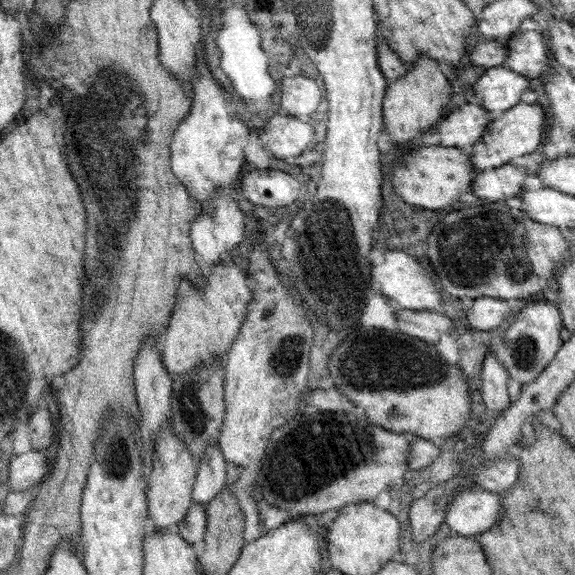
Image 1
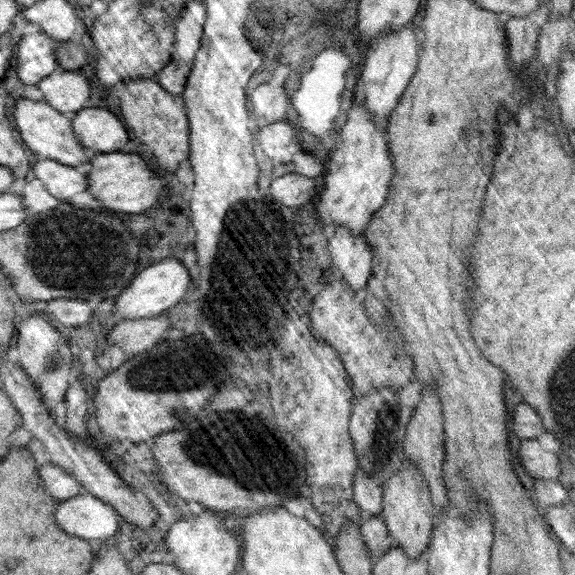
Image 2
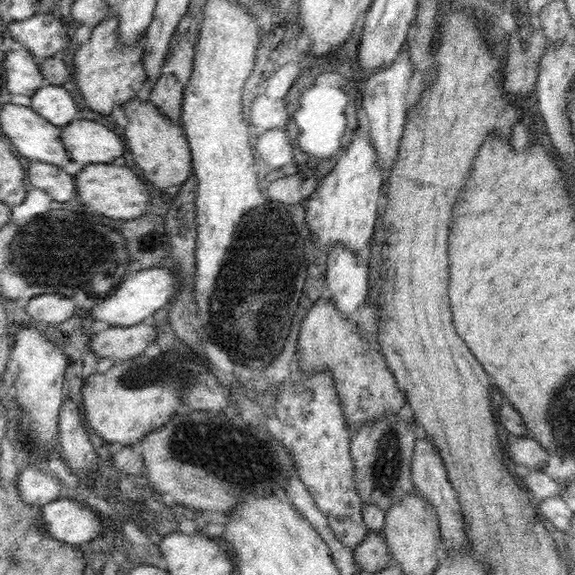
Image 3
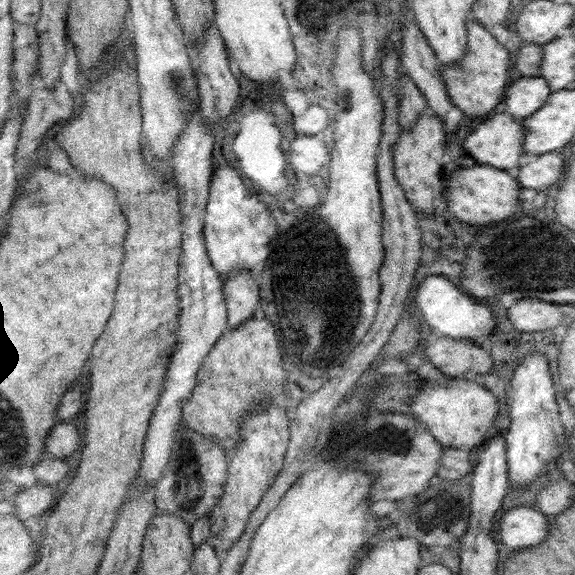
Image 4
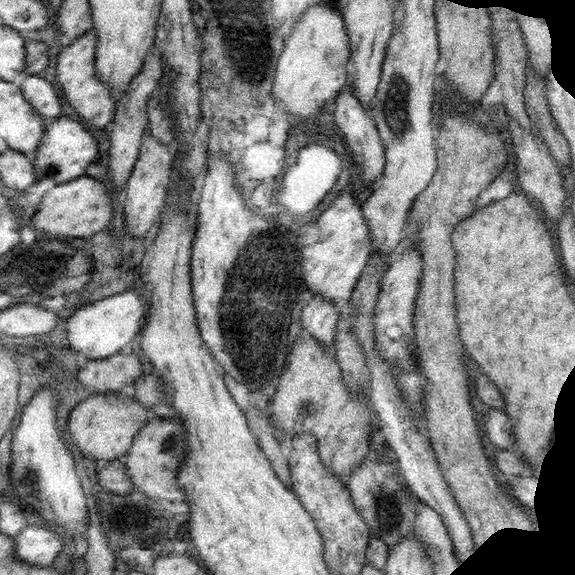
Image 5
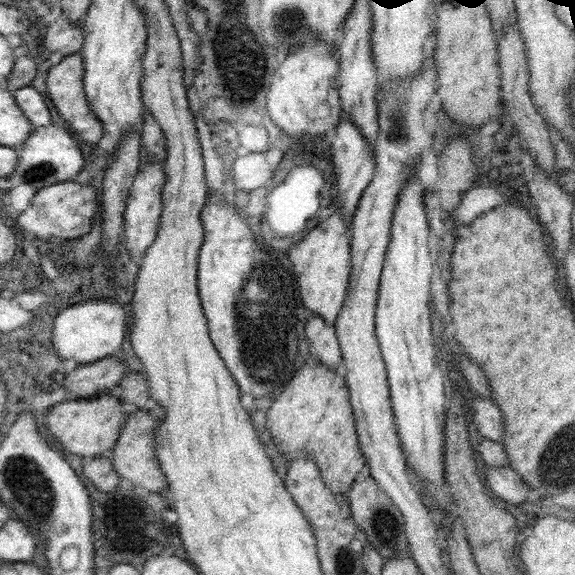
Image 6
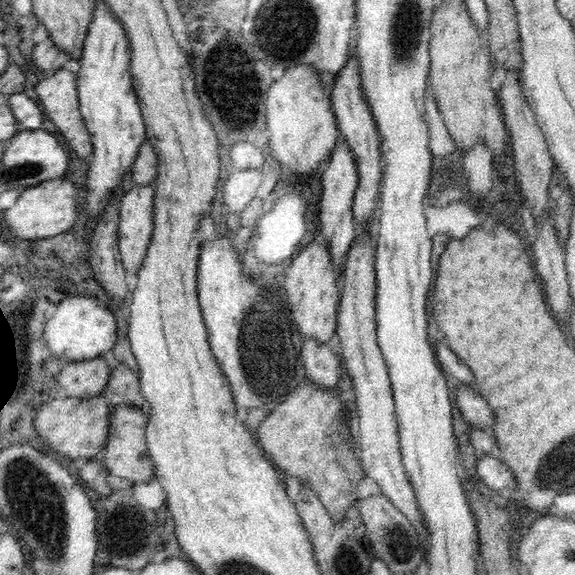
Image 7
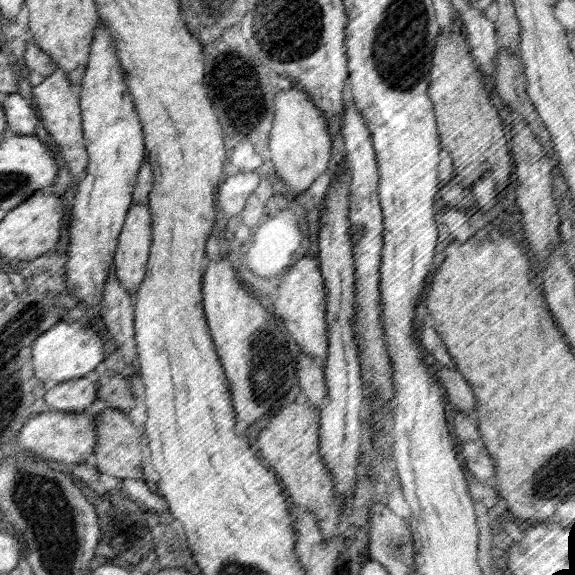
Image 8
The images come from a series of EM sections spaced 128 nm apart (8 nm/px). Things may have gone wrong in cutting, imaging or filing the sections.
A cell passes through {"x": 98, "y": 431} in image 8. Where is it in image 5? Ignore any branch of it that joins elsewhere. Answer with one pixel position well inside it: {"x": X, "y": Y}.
{"x": 152, "y": 463}

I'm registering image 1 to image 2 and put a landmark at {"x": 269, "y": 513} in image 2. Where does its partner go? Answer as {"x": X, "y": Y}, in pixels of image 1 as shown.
{"x": 305, "y": 513}

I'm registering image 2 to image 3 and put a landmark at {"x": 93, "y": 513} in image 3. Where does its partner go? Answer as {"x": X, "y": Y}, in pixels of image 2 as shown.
{"x": 94, "y": 513}

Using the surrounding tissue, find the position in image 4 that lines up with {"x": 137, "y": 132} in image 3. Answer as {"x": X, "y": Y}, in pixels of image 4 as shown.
{"x": 437, "y": 125}

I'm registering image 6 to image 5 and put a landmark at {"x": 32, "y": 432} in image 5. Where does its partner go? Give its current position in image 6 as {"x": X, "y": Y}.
{"x": 26, "y": 425}

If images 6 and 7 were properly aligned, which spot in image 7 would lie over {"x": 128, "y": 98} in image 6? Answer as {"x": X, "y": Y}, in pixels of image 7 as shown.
{"x": 126, "y": 102}

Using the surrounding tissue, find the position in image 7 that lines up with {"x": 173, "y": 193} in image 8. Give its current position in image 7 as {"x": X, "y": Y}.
{"x": 171, "y": 197}

